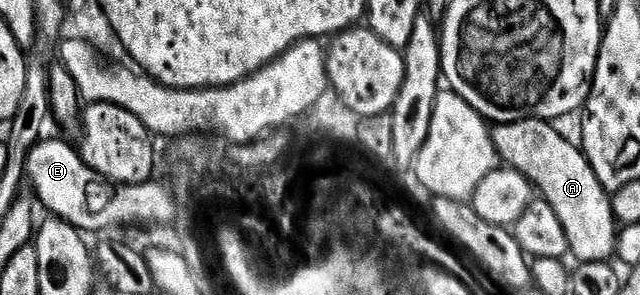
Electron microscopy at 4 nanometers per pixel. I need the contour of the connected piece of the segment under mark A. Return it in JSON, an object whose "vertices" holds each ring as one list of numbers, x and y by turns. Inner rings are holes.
{"vertices":[[541,118,500,122,492,129,491,139,500,163,525,175,532,187,543,193,542,201,557,212,557,220,565,228,567,249,576,263,614,259,621,227,613,216,611,194,597,180,597,172,593,172,582,149,576,143,574,146,555,126,558,125]]}

